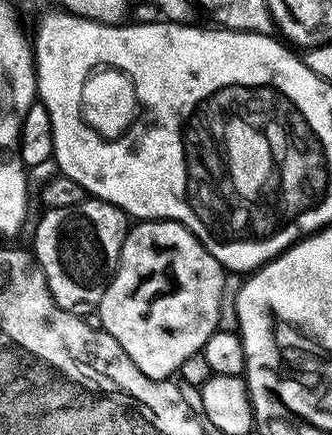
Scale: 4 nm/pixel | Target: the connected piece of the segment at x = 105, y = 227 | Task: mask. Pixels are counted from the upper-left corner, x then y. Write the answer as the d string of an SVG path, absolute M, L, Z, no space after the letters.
M85 199L76 206L47 208L34 229L32 252L48 279L50 294L69 313L86 315L102 302L128 232L128 214L112 203Z

